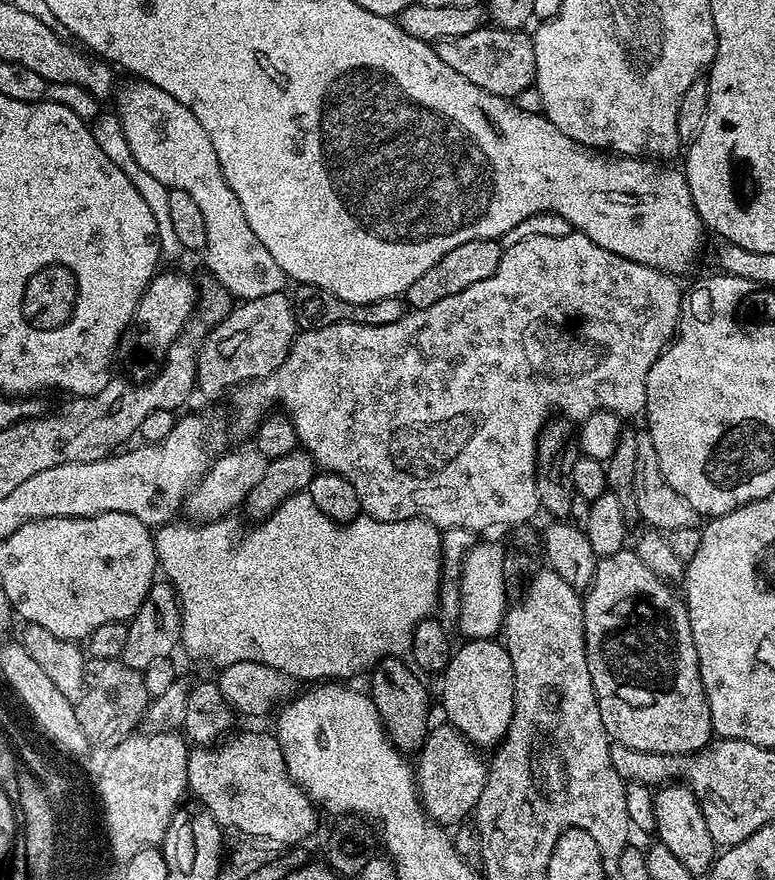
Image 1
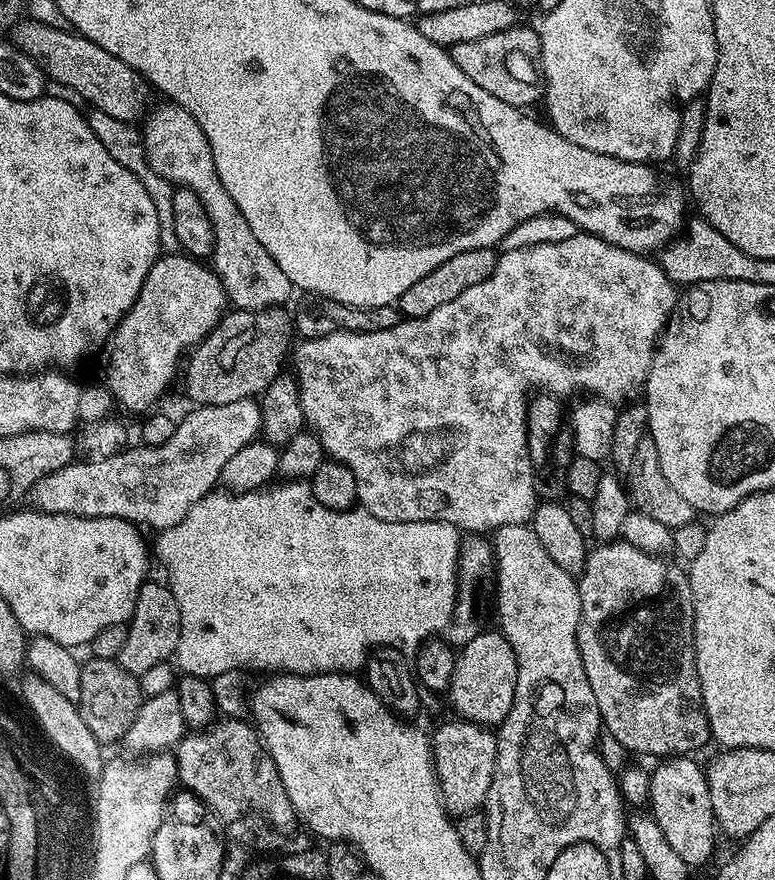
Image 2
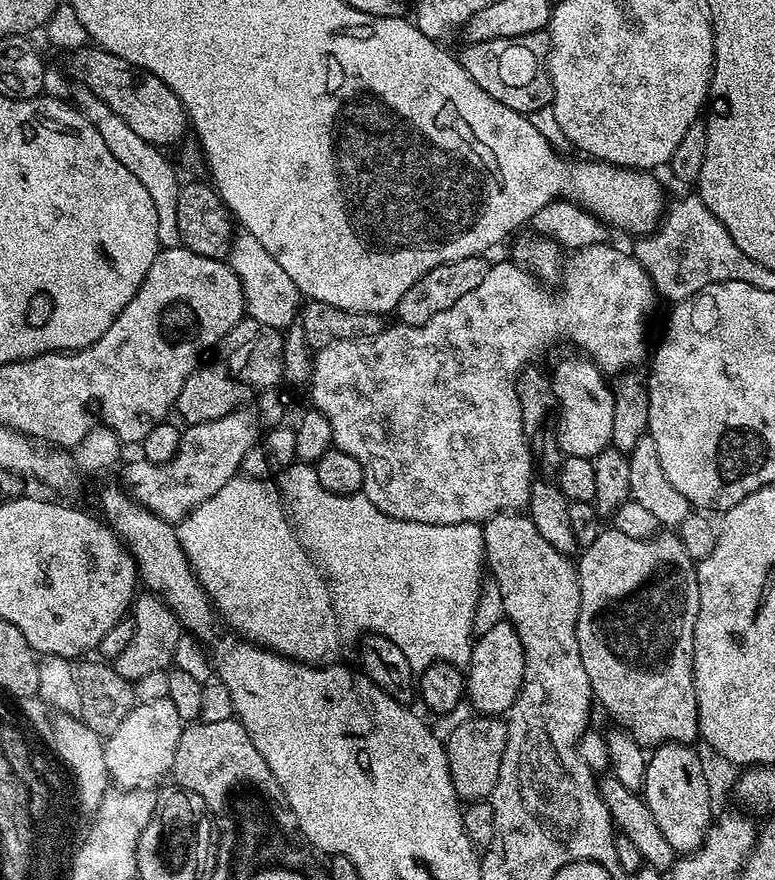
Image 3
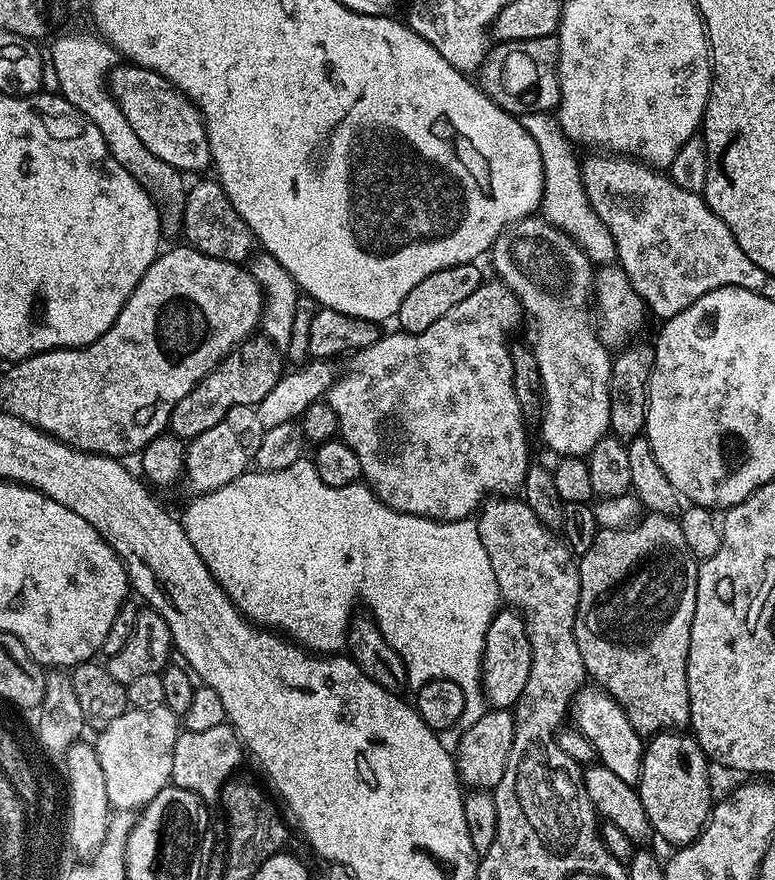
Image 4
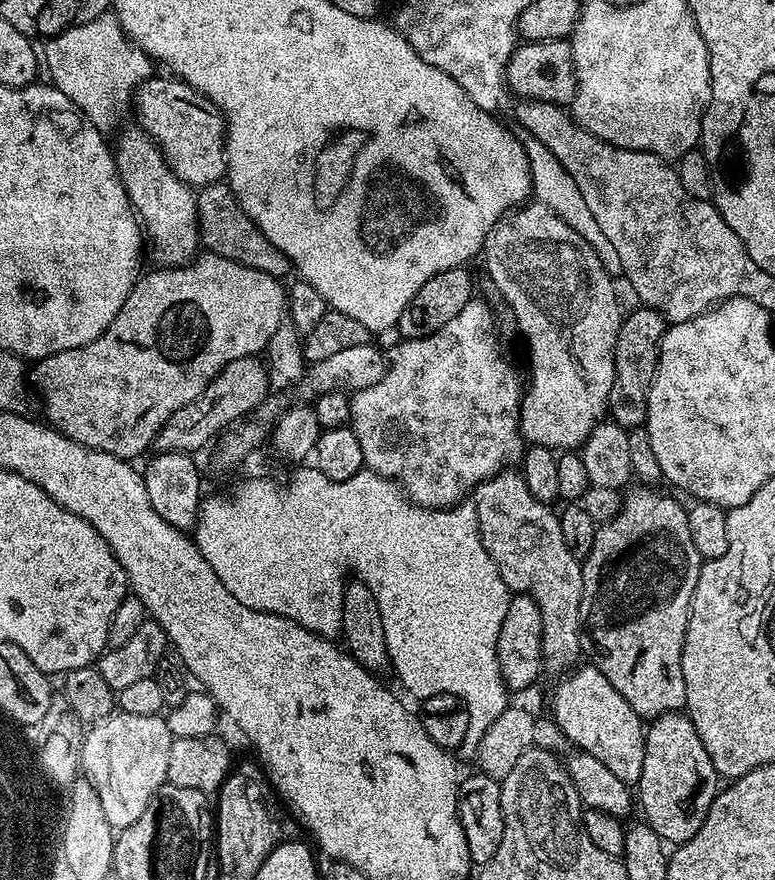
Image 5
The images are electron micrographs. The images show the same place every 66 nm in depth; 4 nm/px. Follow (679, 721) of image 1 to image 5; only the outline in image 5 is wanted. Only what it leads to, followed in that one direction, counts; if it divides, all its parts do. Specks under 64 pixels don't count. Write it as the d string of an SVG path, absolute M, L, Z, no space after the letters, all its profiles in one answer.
M629 487L623 493L619 514L597 527L594 546L590 546L590 554L582 562L580 619L587 647L588 644L592 647L591 663L610 678L610 686L634 706L640 717L655 718L667 712L681 711L686 702L682 646L702 561L690 539L688 508L674 497L656 492L660 490L655 487L635 487Z

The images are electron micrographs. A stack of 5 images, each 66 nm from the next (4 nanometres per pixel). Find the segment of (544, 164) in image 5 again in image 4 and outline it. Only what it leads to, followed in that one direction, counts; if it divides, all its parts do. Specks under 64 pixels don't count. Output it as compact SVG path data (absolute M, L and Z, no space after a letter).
M526 112L519 117L519 122L530 134L530 138L534 138L534 142L538 144L538 154L544 161L560 160L557 164L549 163L544 169L544 193L540 199L539 215L543 216L546 222L550 222L550 226L558 226L558 230L574 238L574 242L588 255L593 265L615 265L617 259L614 238L602 218L594 214L590 198L586 198L579 167L575 163L572 165L564 161L571 158L573 145L560 129L557 117L547 112Z

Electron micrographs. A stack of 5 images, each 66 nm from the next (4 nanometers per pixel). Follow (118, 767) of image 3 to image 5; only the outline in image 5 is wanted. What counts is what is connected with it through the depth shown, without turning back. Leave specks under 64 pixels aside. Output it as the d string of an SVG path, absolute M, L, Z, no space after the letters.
M117 711L87 729L80 751L80 766L98 794L113 829L123 830L138 822L156 791L164 787L173 739L163 715L143 716Z

